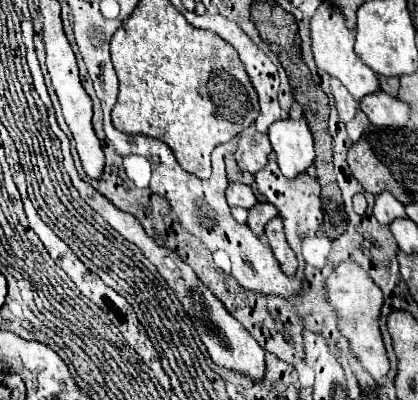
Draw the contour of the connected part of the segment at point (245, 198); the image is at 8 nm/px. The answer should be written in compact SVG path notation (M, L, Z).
M229 183L225 195L227 195L229 207L251 209L257 203L257 197L255 197L253 189L249 185L243 185L243 183Z

